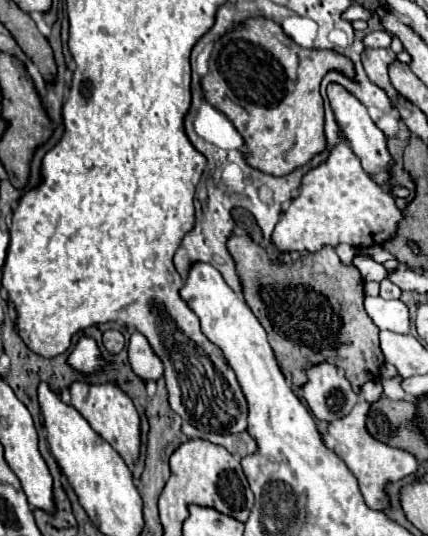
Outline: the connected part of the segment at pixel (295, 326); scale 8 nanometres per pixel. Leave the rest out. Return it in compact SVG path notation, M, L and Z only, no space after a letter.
M229 235L227 249L235 261L243 297L267 331L271 349L287 381L301 387L305 383L305 367L319 361L341 367L357 393L365 381L377 379L383 353L379 349L379 329L363 309L363 279L355 267L341 263L333 247L307 255L307 279L301 273L301 259L277 265L249 235Z

